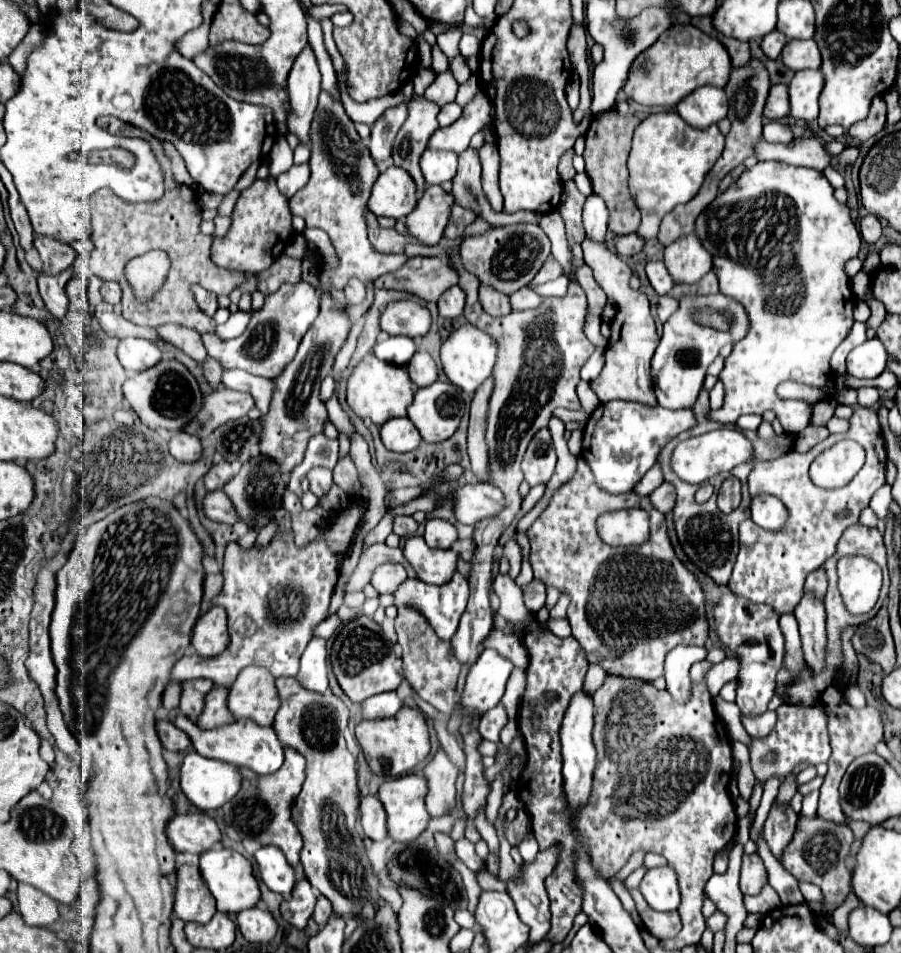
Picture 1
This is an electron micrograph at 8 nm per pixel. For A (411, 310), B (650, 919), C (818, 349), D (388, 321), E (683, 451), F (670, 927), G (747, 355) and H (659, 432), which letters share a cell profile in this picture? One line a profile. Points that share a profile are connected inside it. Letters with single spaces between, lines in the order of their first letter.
A D
B F
C G
E
H

